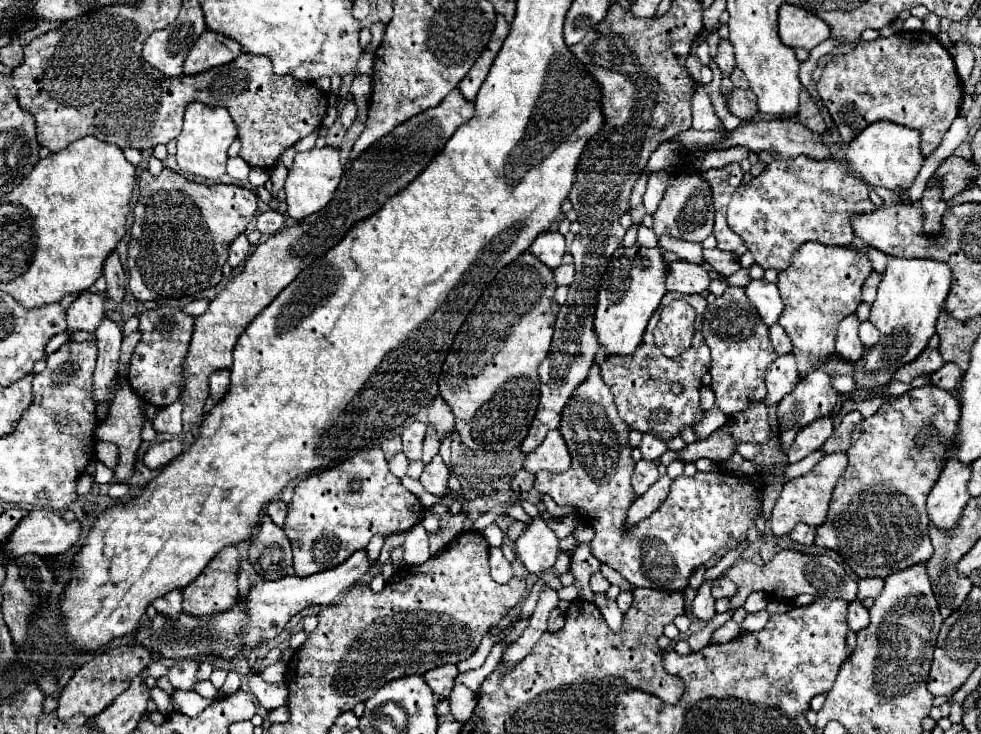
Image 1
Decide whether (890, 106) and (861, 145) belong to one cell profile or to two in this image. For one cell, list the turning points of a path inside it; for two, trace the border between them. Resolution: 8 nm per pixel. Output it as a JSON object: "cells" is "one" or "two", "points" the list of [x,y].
{"cells":"two","points":[[847,143],[853,140],[862,130],[865,130],[866,126],[869,126],[872,122],[889,120],[890,122],[919,130],[922,156]]}

